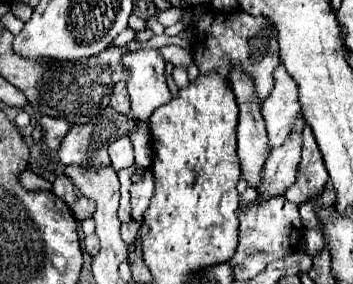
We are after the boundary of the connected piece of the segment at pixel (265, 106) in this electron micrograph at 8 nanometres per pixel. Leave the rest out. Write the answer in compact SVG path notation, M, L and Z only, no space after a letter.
M280 64L274 70L274 88L270 96L262 102L262 116L266 120L268 130L268 148L276 148L288 138L298 112L298 86L294 78L286 72L286 68Z

